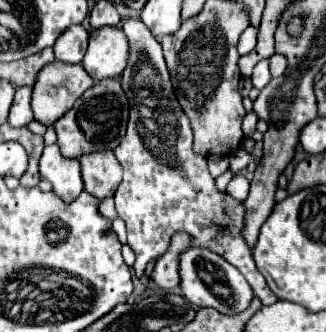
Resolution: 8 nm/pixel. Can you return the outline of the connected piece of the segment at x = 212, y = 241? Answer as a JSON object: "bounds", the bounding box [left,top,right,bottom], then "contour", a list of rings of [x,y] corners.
{"bounds":[115,18,277,304],"contour":[[[139,18],[123,20],[121,28],[129,40],[129,62],[121,74],[121,86],[123,86],[127,100],[129,100],[129,124],[127,124],[125,138],[115,148],[115,156],[123,166],[123,182],[119,184],[119,188],[115,192],[115,206],[117,206],[119,218],[125,220],[125,224],[127,224],[127,244],[133,248],[133,252],[137,256],[135,266],[133,266],[135,274],[141,276],[145,272],[149,260],[165,254],[173,232],[185,230],[195,238],[193,246],[205,246],[205,248],[217,252],[219,256],[223,256],[233,266],[237,266],[239,272],[245,276],[245,280],[249,282],[249,286],[261,298],[263,304],[275,304],[277,296],[269,290],[263,274],[257,270],[257,266],[253,262],[249,246],[241,238],[243,214],[245,214],[243,204],[237,202],[235,198],[231,198],[229,194],[219,192],[215,188],[215,180],[207,170],[207,160],[203,156],[195,154],[191,148],[193,134],[191,134],[189,118],[183,114],[183,110],[177,102],[177,96],[173,92],[173,84],[171,84],[169,70],[163,60],[163,48],[159,44],[159,40],[153,36],[153,32],[149,32],[149,28],[145,28],[145,24],[141,24]]]}

